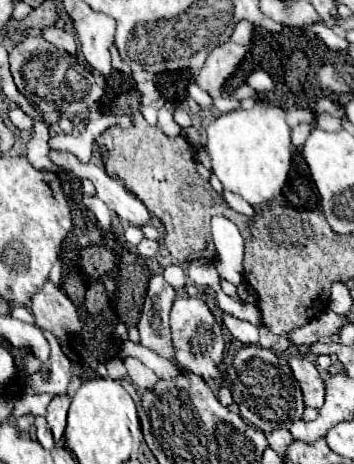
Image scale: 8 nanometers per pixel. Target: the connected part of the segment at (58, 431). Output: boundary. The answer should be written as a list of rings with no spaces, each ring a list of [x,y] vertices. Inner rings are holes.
[[[53,397],[53,401],[47,407],[47,421],[53,431],[53,439],[57,445],[63,443],[63,431],[65,431],[65,421],[67,421],[67,409],[69,409],[71,399],[69,397]]]

